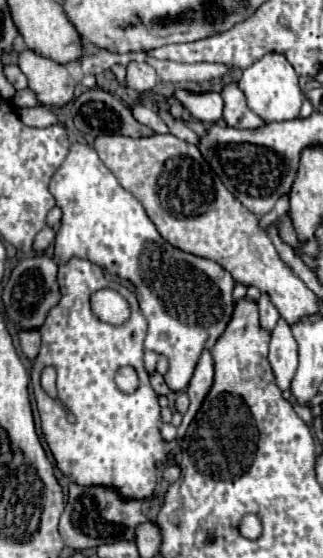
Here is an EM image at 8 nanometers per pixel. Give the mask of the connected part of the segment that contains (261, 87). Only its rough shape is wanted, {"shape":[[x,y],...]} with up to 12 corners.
{"shape":[[282,53],[246,67],[238,89],[268,123],[296,119],[304,101]]}

